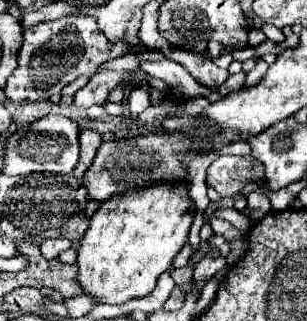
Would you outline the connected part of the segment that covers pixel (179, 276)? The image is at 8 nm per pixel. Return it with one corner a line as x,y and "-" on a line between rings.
186,264
186,266
182,266
182,268
174,268
174,270
170,270
170,276
172,276
174,282
180,286
180,284
192,280
192,270
194,270
194,268
192,268
190,264

